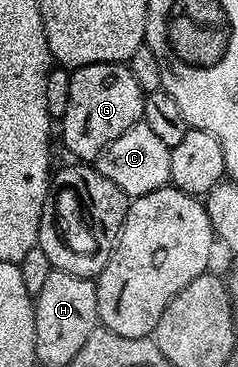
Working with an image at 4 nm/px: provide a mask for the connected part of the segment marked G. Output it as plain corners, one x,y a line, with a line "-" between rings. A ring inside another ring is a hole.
101,62
77,67
70,75
67,110
61,116
62,142
78,160
94,160
120,132
142,121
144,92
136,84
129,65

